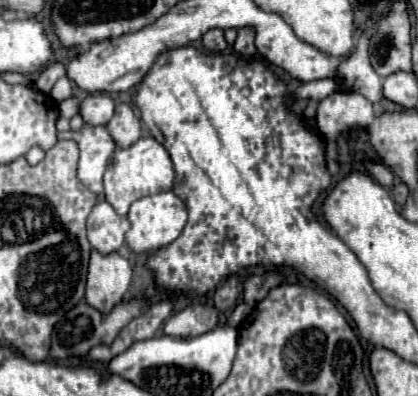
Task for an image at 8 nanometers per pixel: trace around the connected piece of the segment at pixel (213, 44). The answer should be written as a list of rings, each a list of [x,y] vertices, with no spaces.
[[[209,30],[205,36],[203,36],[203,46],[209,50],[209,52],[223,52],[227,48],[227,42],[223,38],[223,30]]]

